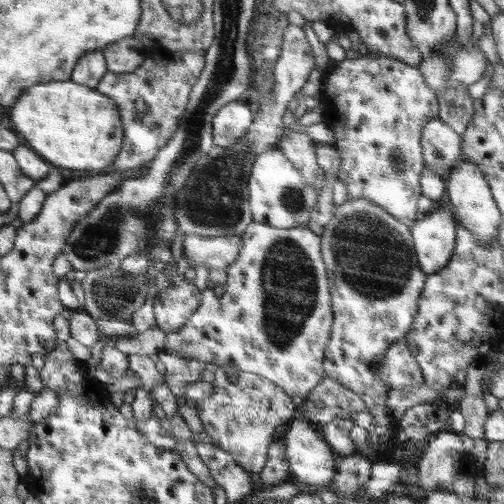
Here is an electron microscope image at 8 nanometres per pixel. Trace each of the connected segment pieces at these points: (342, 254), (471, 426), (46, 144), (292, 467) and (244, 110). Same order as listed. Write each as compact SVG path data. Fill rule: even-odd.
M363 196L349 198L340 206L336 206L334 216L324 227L320 238L321 255L326 265L333 311L333 324L323 362L325 377L338 381L345 389L351 390L365 402L366 410L374 420L374 428L368 433L369 446L380 460L388 461L397 446L394 444L394 431L399 429L399 420L388 414L389 388L382 379L374 376L372 367L378 359L384 357L384 353L394 341L402 339L410 332L414 318L418 314L418 300L427 276L418 264L412 244L411 229L369 198Z
M483 394L480 396L464 395L464 398L456 404L466 420L464 434L471 439L485 439L484 424L491 413L484 402Z
M71 79L27 89L14 103L10 123L28 147L55 167L108 171L122 148L124 131L116 103Z
M292 418L286 425L283 437L289 470L298 480L306 485L326 485L336 480L337 461L341 456L327 444L318 425L307 423L303 419Z
M243 99L229 102L222 106L213 118L213 141L215 146L232 146L239 138L242 138L250 128L255 108Z

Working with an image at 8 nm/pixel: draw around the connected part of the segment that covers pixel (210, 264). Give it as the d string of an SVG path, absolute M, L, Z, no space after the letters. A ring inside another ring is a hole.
M186 233L182 236L184 240L184 253L190 260L190 268L204 265L211 269L226 269L239 255L242 248L242 236L215 236L206 237Z

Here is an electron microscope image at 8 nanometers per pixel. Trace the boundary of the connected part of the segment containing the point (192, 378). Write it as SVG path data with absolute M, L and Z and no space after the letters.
M165 347L157 354L158 361L162 360L162 364L166 367L163 378L171 393L181 398L183 402L192 401L185 395L187 386L201 380L200 375L205 370L205 363L196 359L186 360L176 354L168 354Z

